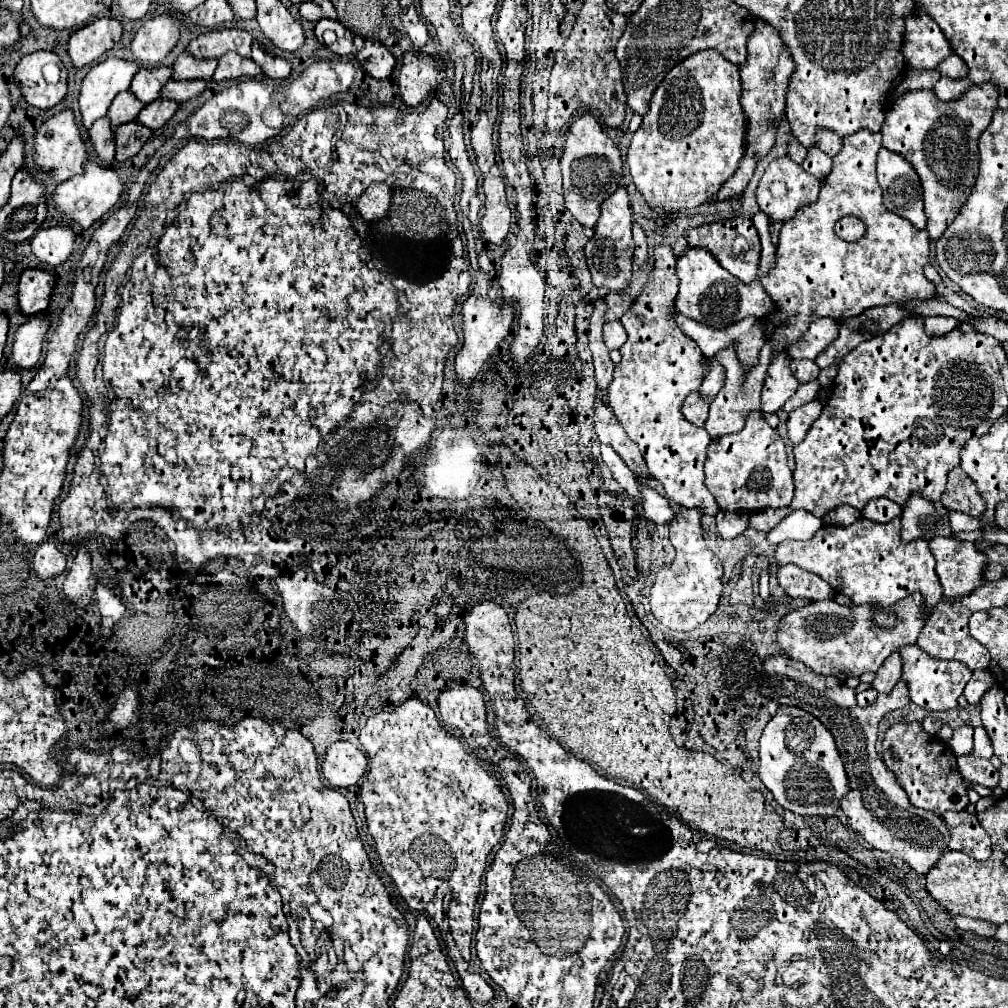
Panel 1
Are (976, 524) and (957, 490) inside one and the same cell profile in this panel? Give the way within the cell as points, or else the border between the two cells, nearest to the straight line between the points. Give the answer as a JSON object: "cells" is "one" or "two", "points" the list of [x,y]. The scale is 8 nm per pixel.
{"cells":"two","points":[[946,511],[950,510],[953,512],[965,513],[966,515],[971,515],[972,517],[981,516]]}

